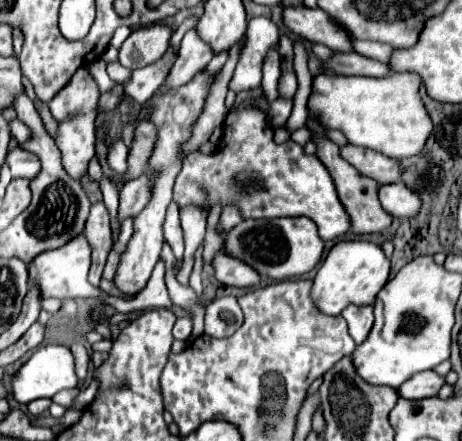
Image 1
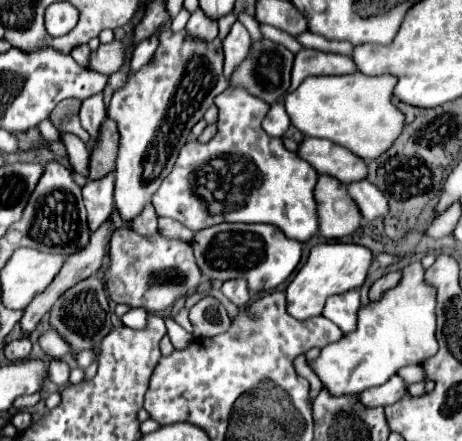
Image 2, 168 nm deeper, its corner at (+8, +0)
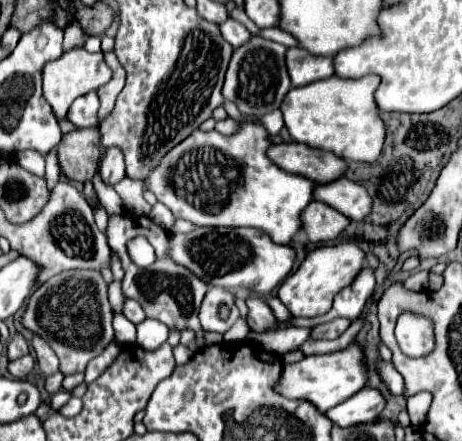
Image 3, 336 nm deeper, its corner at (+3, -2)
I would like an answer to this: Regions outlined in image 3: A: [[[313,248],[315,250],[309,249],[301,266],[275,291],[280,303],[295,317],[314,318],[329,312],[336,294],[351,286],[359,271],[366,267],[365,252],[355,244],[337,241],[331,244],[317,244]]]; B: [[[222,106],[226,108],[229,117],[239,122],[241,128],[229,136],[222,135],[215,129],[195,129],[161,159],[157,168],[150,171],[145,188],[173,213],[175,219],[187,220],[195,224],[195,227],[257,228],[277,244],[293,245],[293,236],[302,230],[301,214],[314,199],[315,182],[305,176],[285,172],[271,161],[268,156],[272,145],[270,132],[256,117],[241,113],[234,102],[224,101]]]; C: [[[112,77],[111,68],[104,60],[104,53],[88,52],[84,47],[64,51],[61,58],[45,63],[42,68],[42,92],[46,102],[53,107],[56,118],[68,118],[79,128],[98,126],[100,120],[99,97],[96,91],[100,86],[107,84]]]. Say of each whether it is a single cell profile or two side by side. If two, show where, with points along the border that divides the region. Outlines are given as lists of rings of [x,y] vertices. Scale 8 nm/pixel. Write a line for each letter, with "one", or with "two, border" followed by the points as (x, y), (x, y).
A: one
B: one
C: two, border (95, 91), (92, 90), (77, 97), (69, 106), (66, 112), (67, 117)

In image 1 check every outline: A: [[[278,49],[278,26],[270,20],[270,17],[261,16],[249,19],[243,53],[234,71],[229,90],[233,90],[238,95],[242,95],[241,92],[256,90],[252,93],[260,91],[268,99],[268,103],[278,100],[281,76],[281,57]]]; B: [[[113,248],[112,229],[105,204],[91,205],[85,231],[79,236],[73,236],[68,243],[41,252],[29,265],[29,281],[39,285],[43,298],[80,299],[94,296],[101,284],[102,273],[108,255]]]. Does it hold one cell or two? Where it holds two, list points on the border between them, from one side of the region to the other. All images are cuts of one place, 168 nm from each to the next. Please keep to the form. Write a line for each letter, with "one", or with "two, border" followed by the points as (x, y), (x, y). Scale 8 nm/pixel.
A: two, border (277, 50), (273, 48), (266, 54), (262, 66), (260, 90)
B: two, border (84, 232), (91, 246), (88, 282), (93, 288)

